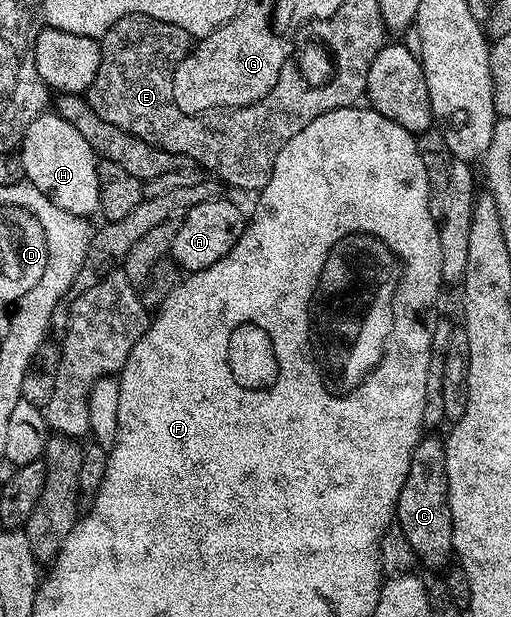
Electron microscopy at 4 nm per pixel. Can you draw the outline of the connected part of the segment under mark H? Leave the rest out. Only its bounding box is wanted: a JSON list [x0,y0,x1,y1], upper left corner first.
[17,111,99,218]

